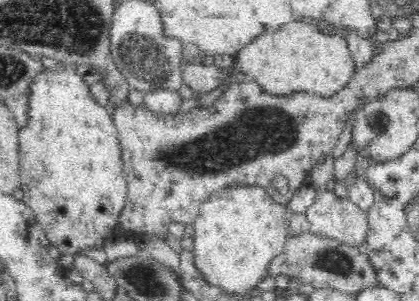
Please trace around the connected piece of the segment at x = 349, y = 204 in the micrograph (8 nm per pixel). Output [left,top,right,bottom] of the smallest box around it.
[305,188,369,251]

